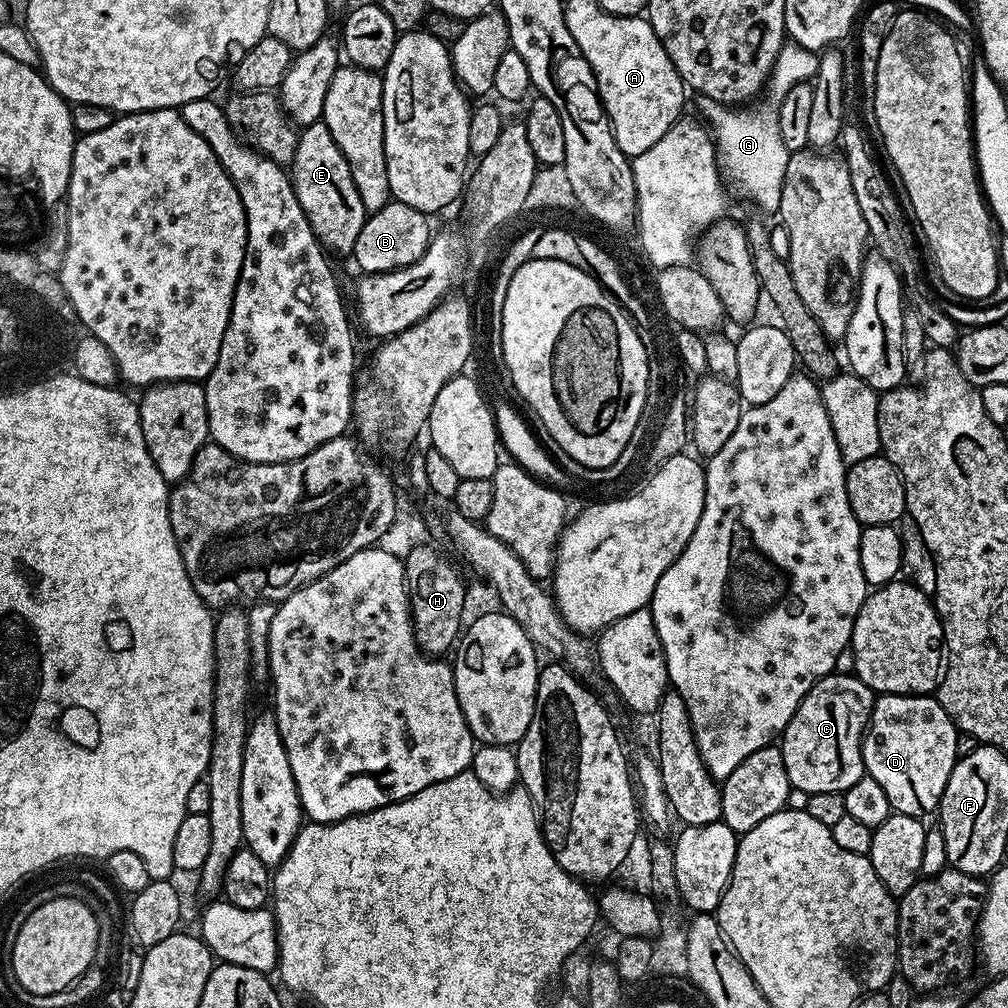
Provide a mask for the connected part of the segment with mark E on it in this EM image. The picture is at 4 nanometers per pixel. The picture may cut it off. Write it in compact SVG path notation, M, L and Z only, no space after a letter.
M323 122L309 124L299 133L296 153L290 165L290 179L321 248L329 253L337 252L340 256L352 254L366 213L362 198L358 198L358 186L354 186L354 178L350 178L350 166L346 166L346 158L342 150L338 150L334 134L330 134Z

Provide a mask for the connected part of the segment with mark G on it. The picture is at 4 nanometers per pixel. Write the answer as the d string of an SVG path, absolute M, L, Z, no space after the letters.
M786 42L772 68L766 91L755 106L729 106L706 99L699 101L700 108L704 111L703 119L714 133L716 159L721 173L726 177L729 185L732 183L746 199L753 200L764 212L775 213L779 209L782 198L782 178L786 174L786 162L790 155L778 130L776 112L780 108L782 98L786 98L789 90L792 90L796 84L803 84L815 77L819 61L820 57L817 53Z

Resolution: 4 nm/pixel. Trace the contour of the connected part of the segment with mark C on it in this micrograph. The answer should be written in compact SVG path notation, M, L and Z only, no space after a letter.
M854 674L824 676L808 691L798 710L784 727L778 740L782 758L786 762L789 785L809 794L814 792L844 792L864 775L864 734L868 730L868 719L872 717L874 693Z

